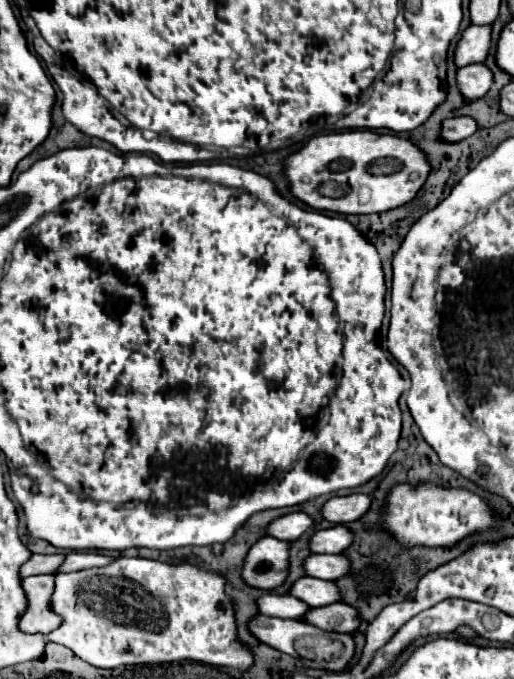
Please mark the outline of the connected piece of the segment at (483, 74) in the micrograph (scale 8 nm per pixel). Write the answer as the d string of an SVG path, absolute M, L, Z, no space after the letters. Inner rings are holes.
M468 64L464 68L458 70L458 86L460 86L460 94L464 98L476 100L482 98L490 86L492 86L492 72L486 64Z

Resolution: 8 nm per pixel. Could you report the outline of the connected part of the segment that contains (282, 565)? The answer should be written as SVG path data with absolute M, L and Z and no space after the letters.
M272 536L260 538L248 552L242 568L246 584L262 590L274 590L288 578L290 542Z

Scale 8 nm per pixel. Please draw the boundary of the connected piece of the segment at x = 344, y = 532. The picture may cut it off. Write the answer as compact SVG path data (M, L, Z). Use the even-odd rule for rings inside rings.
M332 526L328 530L318 530L310 538L310 550L314 554L340 554L352 544L352 532L346 526Z

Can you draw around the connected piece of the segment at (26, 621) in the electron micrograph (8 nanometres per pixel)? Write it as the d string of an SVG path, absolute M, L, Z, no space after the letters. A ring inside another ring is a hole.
M30 576L22 580L24 592L28 596L28 610L20 620L22 632L42 632L48 634L54 628L58 628L64 620L56 616L56 612L48 610L48 600L52 600L52 588L54 588L54 576Z

